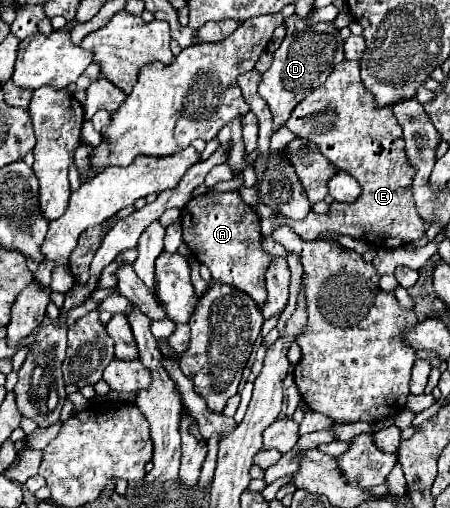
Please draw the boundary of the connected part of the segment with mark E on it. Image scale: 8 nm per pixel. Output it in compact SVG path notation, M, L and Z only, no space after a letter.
M341 61L333 73L327 77L327 81L311 91L291 113L287 121L287 129L295 133L295 137L309 139L321 147L321 153L337 167L345 169L349 175L353 175L361 185L361 195L355 203L331 203L329 213L315 215L313 211L305 217L305 221L289 221L283 219L283 223L291 225L297 235L305 241L313 241L321 237L323 233L337 233L337 235L349 235L353 239L367 241L369 245L377 249L397 249L403 245L409 245L413 241L419 241L423 237L423 221L417 217L413 193L409 189L413 181L413 167L407 161L405 149L403 149L403 137L401 137L401 125L397 125L397 119L393 117L391 109L373 109L373 97L365 91L361 77L359 77L359 63L357 61Z

